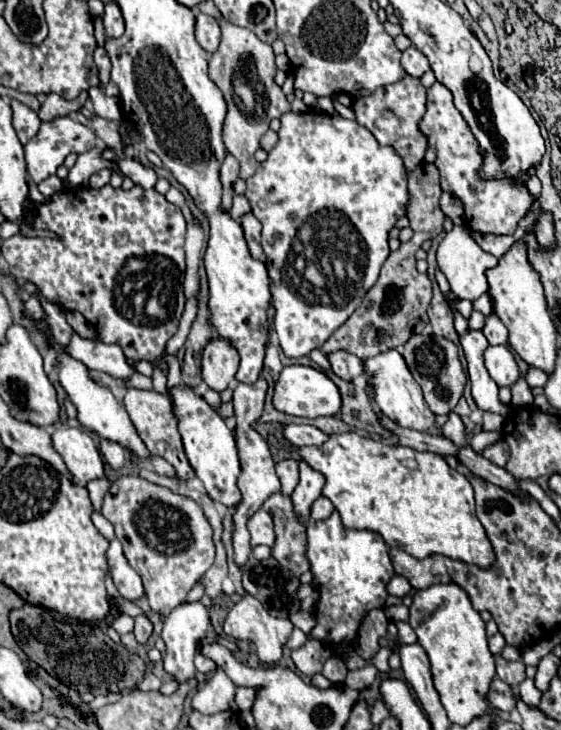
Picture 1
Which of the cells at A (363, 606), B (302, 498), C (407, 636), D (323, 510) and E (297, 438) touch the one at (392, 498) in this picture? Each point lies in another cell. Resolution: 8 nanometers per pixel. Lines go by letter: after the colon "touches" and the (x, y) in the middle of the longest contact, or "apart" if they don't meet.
A: touches (361, 529)
B: touches (318, 471)
C: apart
D: touches (329, 500)
E: touches (314, 445)

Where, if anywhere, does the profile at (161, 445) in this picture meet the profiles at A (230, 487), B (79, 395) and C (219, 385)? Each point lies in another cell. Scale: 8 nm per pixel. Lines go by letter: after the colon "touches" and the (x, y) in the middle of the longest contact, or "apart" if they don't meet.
A: touches (180, 435)
B: touches (135, 429)
C: apart

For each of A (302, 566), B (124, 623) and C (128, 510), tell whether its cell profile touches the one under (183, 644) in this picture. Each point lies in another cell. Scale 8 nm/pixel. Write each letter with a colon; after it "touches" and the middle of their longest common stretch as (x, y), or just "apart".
A: apart
B: apart
C: touches (173, 609)

